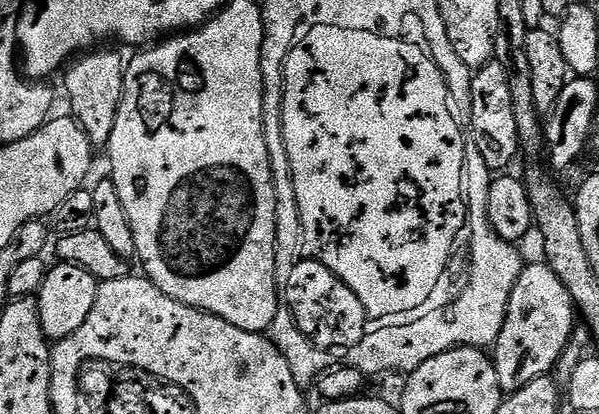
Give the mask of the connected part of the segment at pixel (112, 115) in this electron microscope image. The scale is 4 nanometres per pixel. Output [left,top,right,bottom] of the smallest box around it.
[66,46,128,150]

